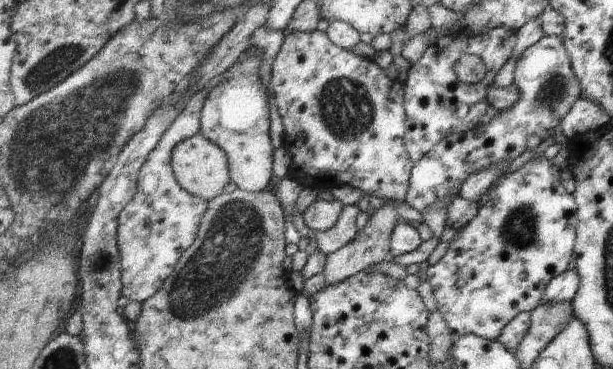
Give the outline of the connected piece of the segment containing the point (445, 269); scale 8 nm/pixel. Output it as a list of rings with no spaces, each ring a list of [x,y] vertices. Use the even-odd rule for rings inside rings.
[[[544,156],[530,159],[524,163],[517,171],[507,174],[498,180],[497,186],[491,191],[489,201],[479,208],[475,218],[463,229],[457,231],[455,236],[448,242],[449,246],[445,255],[435,265],[422,267],[422,278],[431,284],[433,288],[434,300],[438,303],[438,310],[444,317],[445,323],[453,333],[459,336],[467,334],[475,334],[485,339],[498,340],[503,330],[520,314],[529,312],[537,308],[541,302],[543,290],[553,278],[558,277],[561,272],[565,271],[569,260],[571,260],[571,250],[573,247],[573,238],[577,238],[577,232],[574,231],[576,224],[575,204],[573,204],[574,196],[567,194],[561,184],[559,184],[559,170],[555,168],[555,164],[551,160],[547,160]]]

